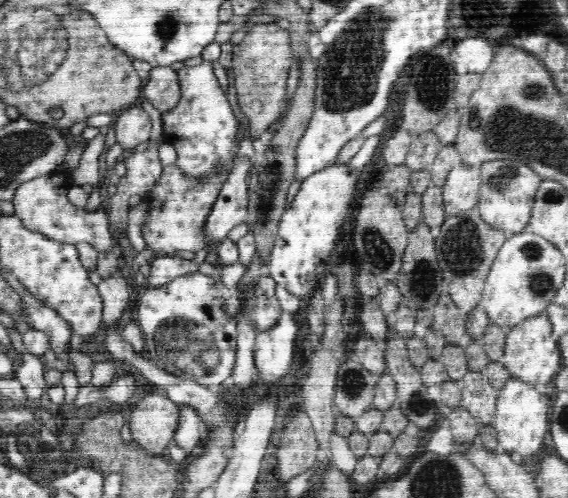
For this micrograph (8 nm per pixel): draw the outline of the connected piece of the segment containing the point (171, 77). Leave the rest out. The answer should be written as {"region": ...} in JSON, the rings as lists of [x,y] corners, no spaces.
{"region":[[[171,66],[151,69],[149,81],[142,88],[142,97],[162,113],[168,112],[181,97],[178,75]]]}

